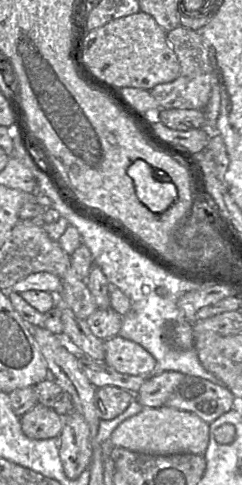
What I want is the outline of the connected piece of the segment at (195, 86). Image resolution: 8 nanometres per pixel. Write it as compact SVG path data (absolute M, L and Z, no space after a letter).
M178 26L167 32L167 40L176 53L180 63L180 74L169 83L156 85L150 90L158 101L160 109L202 109L208 104L212 89L212 66L204 45L201 31Z

